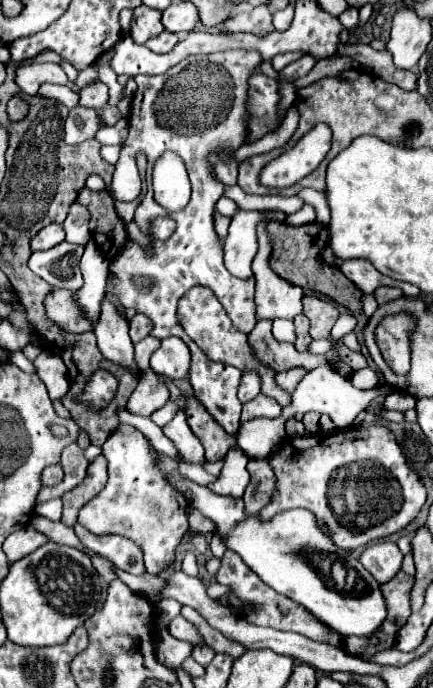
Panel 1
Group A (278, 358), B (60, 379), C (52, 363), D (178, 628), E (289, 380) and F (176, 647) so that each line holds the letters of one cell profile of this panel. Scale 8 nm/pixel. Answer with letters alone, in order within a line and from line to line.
A
B C
D
E
F

